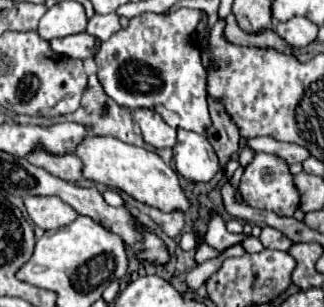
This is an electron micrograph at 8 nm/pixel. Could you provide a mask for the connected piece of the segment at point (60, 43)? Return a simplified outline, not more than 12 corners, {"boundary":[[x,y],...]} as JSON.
{"boundary":[[91,34],[55,38],[49,44],[59,54],[85,60],[93,54]]}

